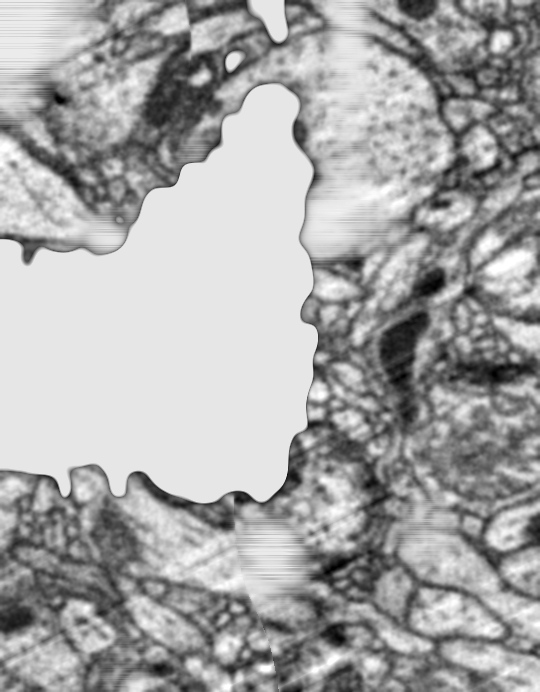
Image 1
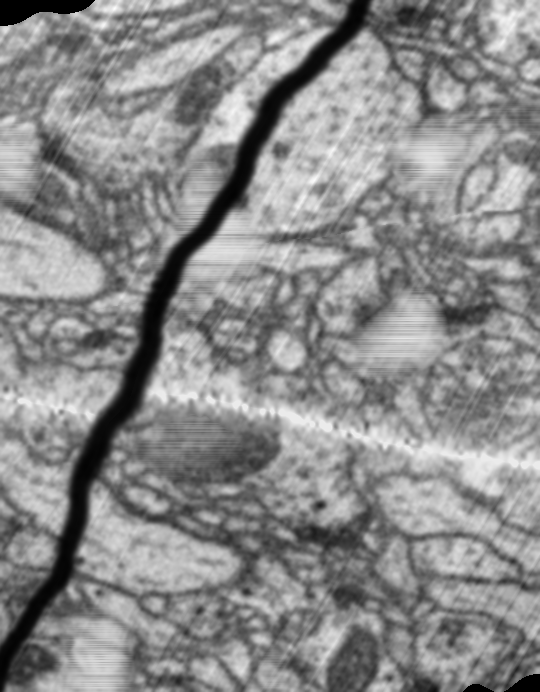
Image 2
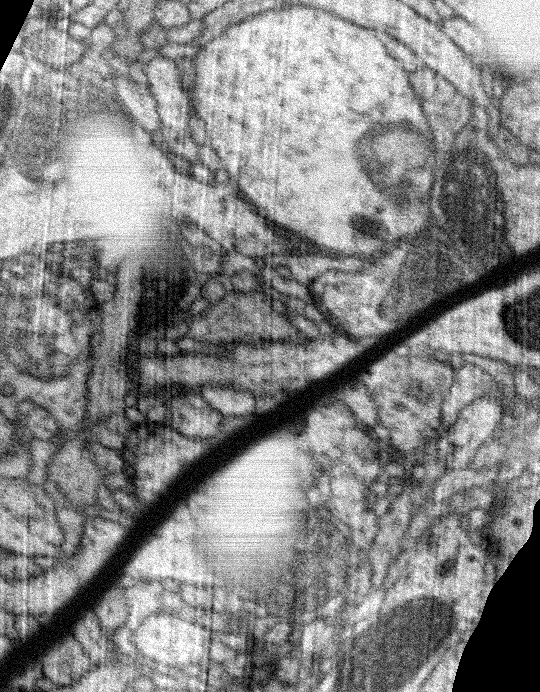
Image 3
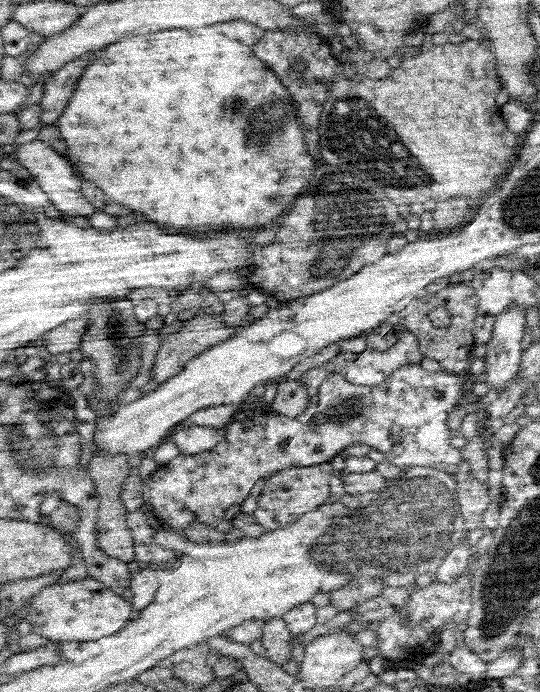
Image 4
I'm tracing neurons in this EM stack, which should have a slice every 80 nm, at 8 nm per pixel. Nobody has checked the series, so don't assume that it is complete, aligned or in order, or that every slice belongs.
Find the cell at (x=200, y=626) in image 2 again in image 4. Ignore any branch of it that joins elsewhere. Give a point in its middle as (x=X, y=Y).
(x=365, y=587)

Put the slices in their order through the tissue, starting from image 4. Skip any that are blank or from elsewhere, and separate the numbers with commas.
4, 3, 1, 2

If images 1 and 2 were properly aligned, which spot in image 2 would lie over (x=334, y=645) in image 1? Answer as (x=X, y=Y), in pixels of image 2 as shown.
(x=342, y=611)

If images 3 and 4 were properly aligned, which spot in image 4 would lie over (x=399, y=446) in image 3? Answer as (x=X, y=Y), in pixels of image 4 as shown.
(x=456, y=375)

